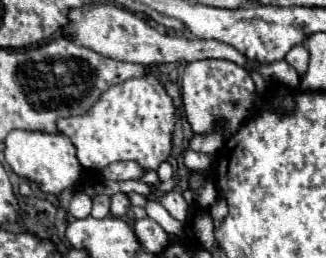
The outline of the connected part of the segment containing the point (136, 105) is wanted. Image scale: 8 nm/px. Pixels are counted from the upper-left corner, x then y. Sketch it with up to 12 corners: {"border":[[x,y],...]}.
{"border":[[147,74],[59,118],[87,170],[169,158],[173,100]]}

